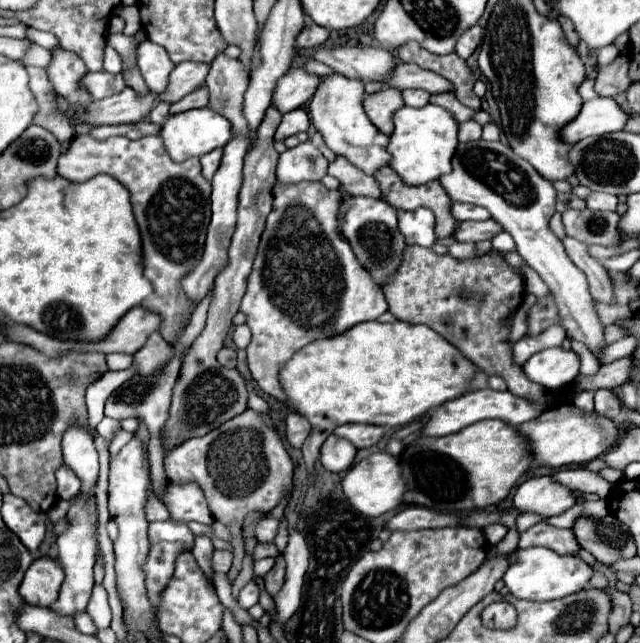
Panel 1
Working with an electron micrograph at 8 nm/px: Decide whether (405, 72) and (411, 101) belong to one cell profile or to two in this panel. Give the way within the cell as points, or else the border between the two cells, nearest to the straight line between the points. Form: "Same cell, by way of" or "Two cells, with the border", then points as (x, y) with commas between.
Two cells, with the border (401, 90), (409, 88), (425, 89), (426, 91), (429, 91), (431, 95)

